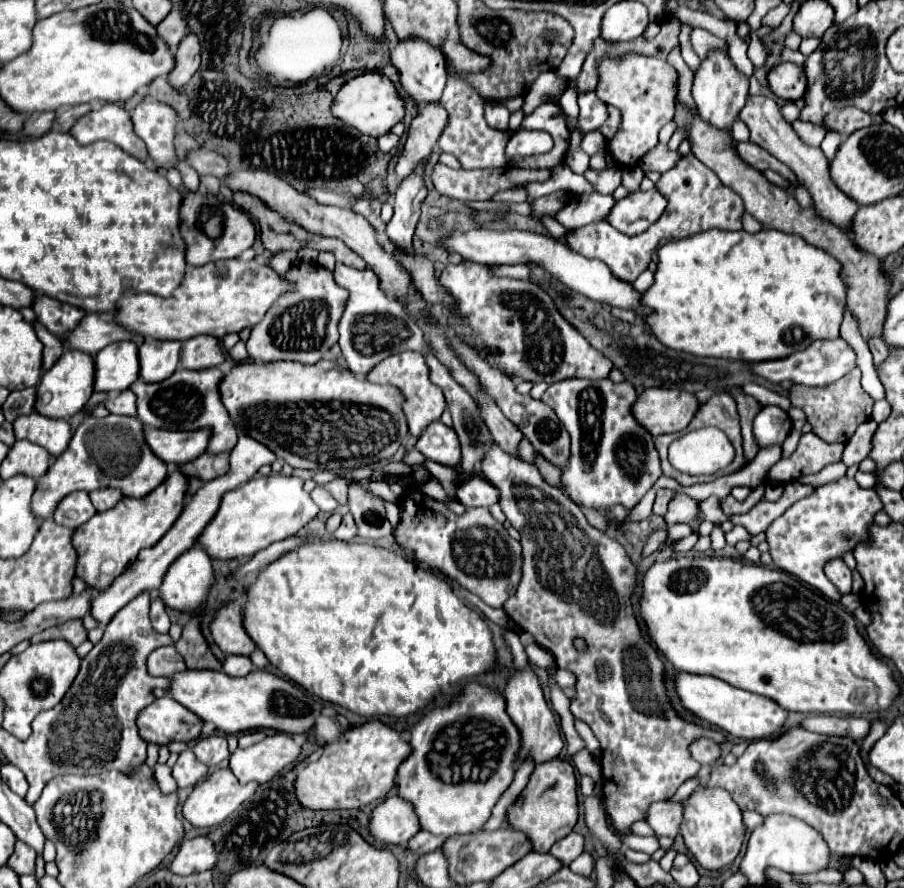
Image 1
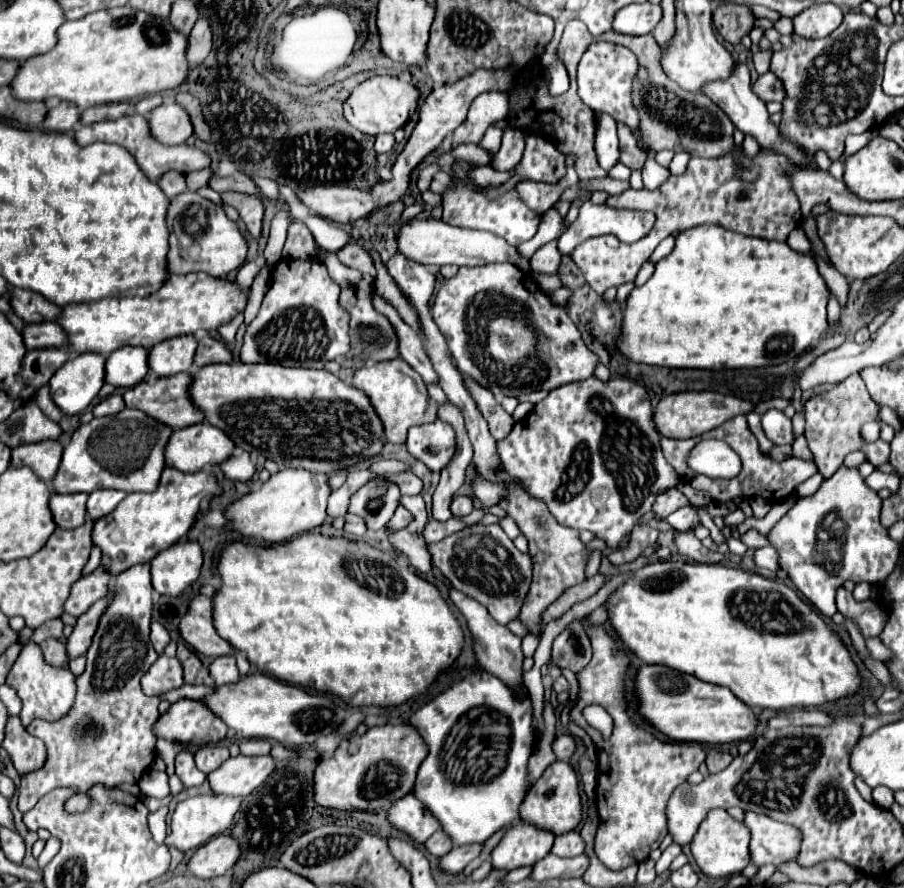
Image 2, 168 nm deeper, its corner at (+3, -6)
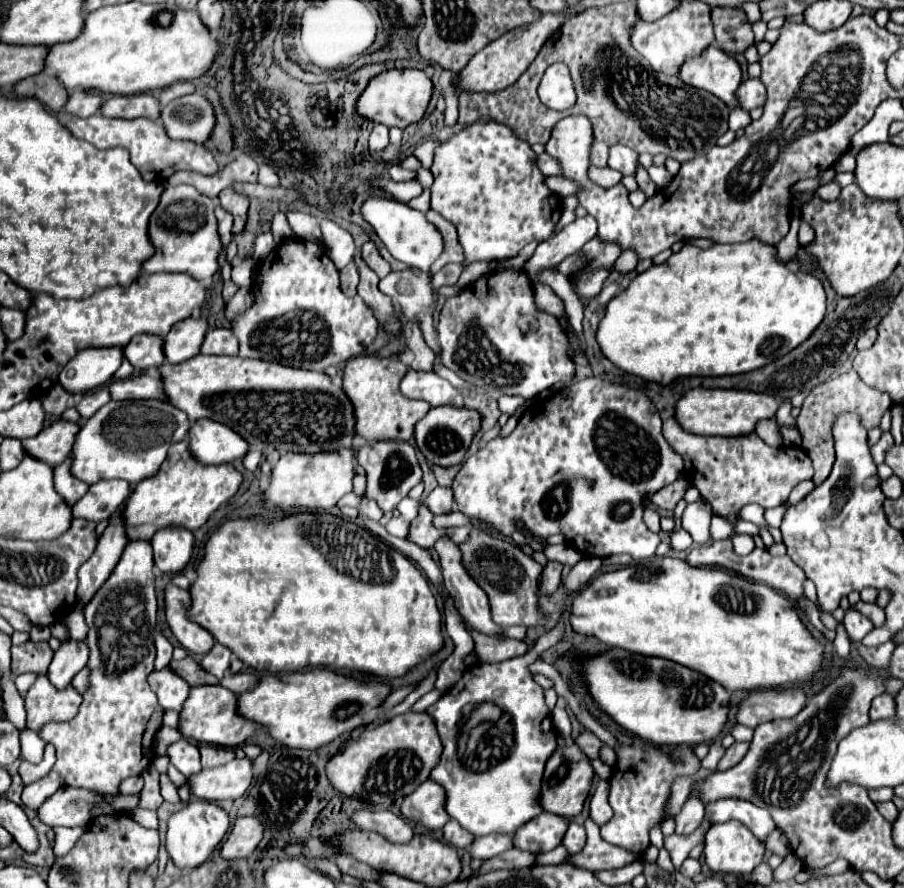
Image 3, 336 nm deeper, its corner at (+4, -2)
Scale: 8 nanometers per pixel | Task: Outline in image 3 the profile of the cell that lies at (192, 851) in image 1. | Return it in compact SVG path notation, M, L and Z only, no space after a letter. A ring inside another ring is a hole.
M240 817L226 835L220 847L220 857L224 859L244 859L248 857L262 837L262 825L256 817Z

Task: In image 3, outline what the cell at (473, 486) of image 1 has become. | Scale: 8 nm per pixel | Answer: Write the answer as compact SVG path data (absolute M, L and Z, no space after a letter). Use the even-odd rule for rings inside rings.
M436 487L436 489L428 495L426 505L432 507L432 513L434 513L434 515L444 515L444 513L454 511L454 509L456 509L456 499L454 499L452 487Z

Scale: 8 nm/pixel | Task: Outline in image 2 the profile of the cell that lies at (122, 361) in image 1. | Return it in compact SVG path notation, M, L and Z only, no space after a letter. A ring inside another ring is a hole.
M121 347L113 351L107 359L105 381L115 387L133 387L149 373L147 349L141 347Z

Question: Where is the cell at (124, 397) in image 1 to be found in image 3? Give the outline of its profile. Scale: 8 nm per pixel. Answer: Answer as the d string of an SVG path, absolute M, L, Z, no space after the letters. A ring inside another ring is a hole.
M106 387L86 393L86 395L82 397L82 401L76 405L76 409L78 409L80 415L82 415L82 421L86 421L88 417L92 417L92 415L94 415L102 405L106 405L110 399L112 399L112 397L110 397L110 391L108 391Z

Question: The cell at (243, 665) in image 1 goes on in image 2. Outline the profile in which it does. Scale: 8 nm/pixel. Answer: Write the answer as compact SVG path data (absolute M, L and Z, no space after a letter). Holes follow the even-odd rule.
M223 655L217 657L211 665L209 665L211 677L215 679L215 685L227 685L227 683L235 683L239 681L239 671L235 667L235 657L233 655Z

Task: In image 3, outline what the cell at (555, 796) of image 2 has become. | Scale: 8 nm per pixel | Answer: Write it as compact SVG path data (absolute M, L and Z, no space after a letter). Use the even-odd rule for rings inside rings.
M566 745L562 749L556 749L552 753L552 757L548 759L544 777L542 777L542 789L540 789L542 809L548 813L554 813L554 815L560 815L564 819L576 817L582 811L584 799L590 793L592 777L594 777L594 769L588 763L588 757L584 753L580 753L580 749L576 749L576 745Z

